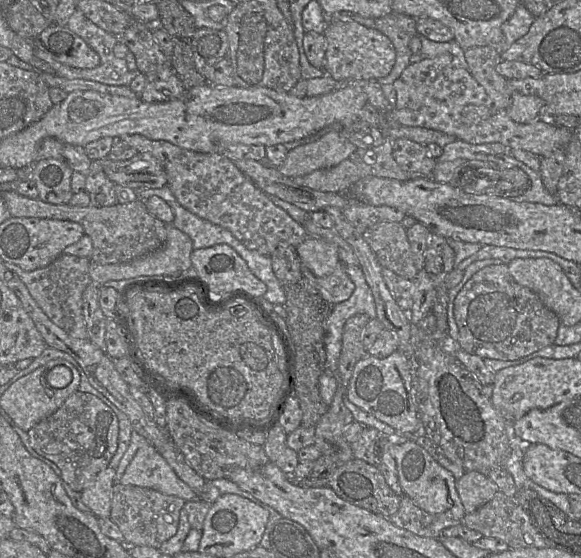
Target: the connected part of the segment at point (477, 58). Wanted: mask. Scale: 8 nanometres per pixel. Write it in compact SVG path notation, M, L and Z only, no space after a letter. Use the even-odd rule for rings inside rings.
M487 45L465 50L468 71L481 85L487 100L484 105L467 105L462 110L466 123L485 121L499 111L508 109L511 103L511 90L508 80L497 73L496 65L501 60L498 46Z

